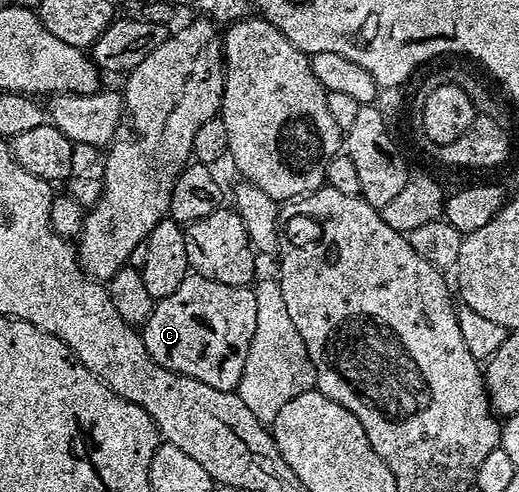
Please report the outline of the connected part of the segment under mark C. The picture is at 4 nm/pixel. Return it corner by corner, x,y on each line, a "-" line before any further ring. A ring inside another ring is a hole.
190,272
189,276
171,291
171,295
160,298
154,304
151,315
145,321
140,335
151,359
163,368
169,368
179,375
199,379
199,383
207,383
207,387
215,387
215,391
234,392
243,375
243,367
247,361
247,351
255,333
255,295
253,289
244,285
228,285
215,283
215,279
207,279
203,275

